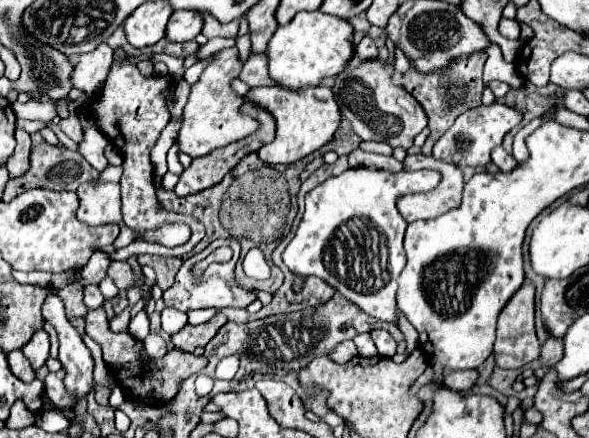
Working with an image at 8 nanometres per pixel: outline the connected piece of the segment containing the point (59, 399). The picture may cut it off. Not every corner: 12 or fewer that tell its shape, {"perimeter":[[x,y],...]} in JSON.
{"perimeter":[[63,368],[47,374],[45,392],[57,406],[73,406]]}

